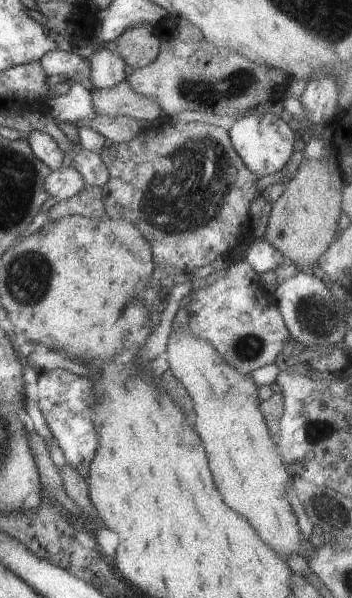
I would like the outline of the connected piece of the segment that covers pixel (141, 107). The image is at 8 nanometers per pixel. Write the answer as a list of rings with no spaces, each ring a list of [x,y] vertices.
[[[130,79],[122,80],[112,88],[91,90],[91,96],[98,115],[126,115],[147,122],[153,122],[164,115],[154,98],[134,90]]]

